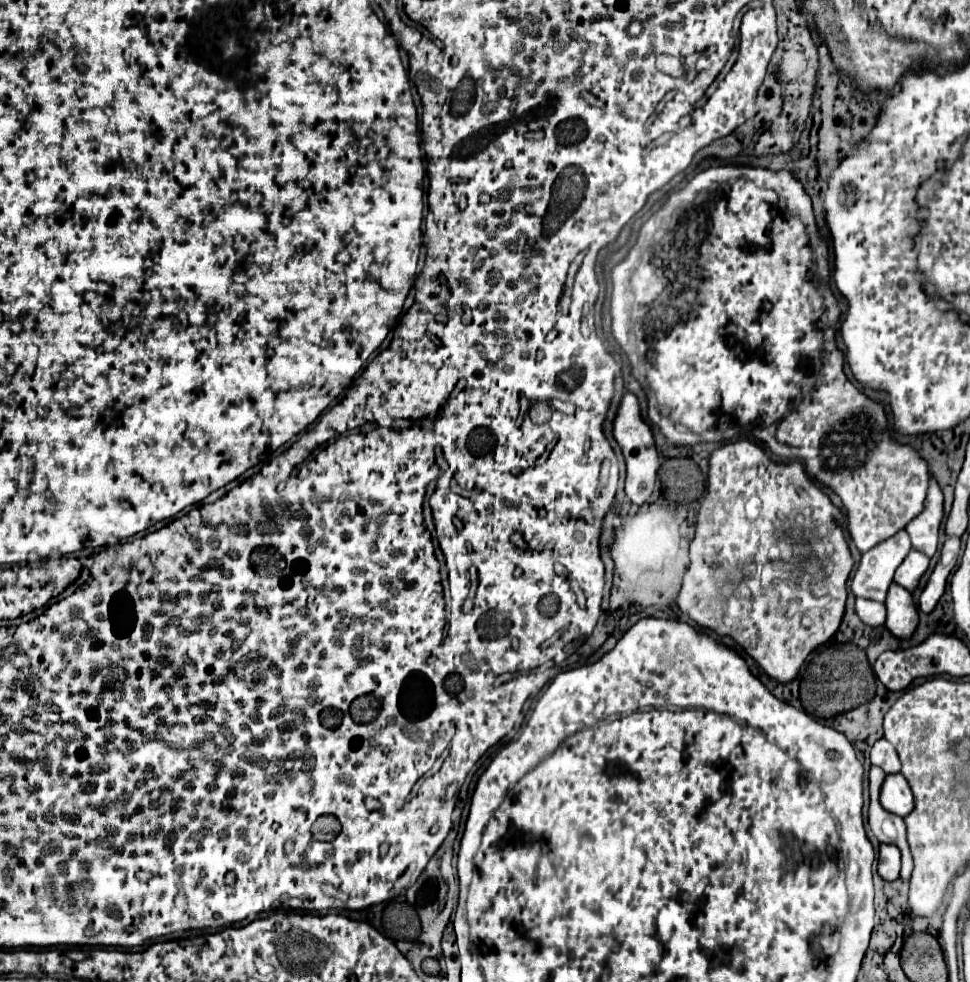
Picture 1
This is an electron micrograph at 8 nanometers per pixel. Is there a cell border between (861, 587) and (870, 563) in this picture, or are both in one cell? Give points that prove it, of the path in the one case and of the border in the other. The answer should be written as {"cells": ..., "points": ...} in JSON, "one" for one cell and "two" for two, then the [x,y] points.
{"cells":"one","points":[[859,577]]}

